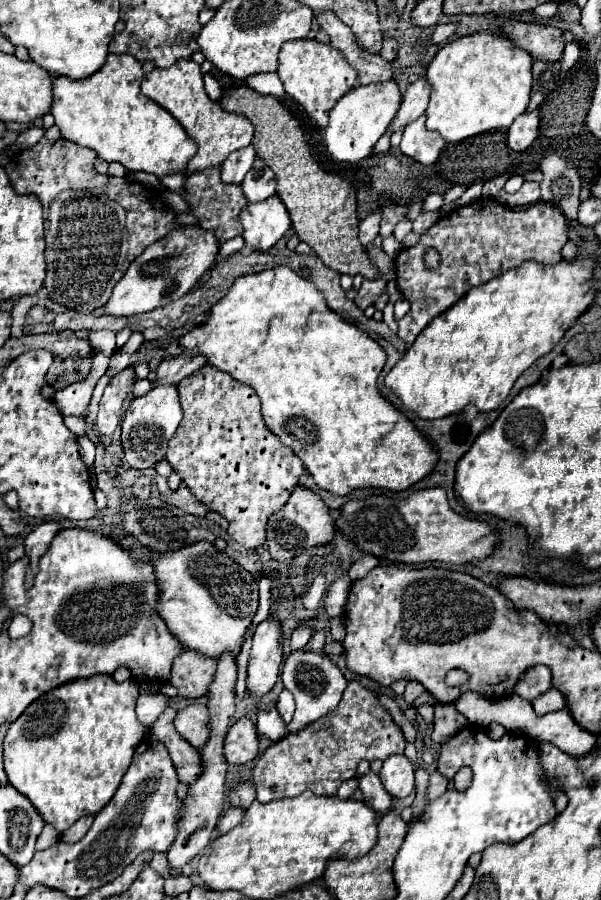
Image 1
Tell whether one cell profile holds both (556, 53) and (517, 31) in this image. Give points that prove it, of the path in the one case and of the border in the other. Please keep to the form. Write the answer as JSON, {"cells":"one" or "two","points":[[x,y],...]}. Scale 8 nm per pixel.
{"cells":"one","points":[[531,47]]}

